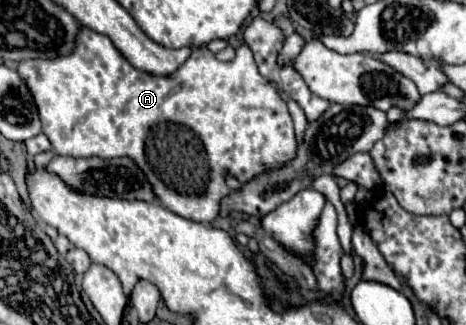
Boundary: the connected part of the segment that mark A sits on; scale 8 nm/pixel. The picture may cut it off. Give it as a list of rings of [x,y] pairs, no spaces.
[[[82,26],[78,46],[70,58],[20,62],[18,74],[26,78],[26,84],[34,94],[42,132],[48,136],[58,156],[128,156],[144,172],[160,204],[194,222],[212,224],[218,218],[222,200],[230,196],[230,188],[226,186],[228,174],[246,184],[264,172],[290,164],[296,158],[298,144],[292,136],[294,124],[286,100],[266,78],[262,78],[252,50],[246,44],[236,50],[236,58],[230,62],[216,60],[208,48],[192,48],[190,58],[176,74],[160,78],[136,70],[120,56],[110,38]]]

